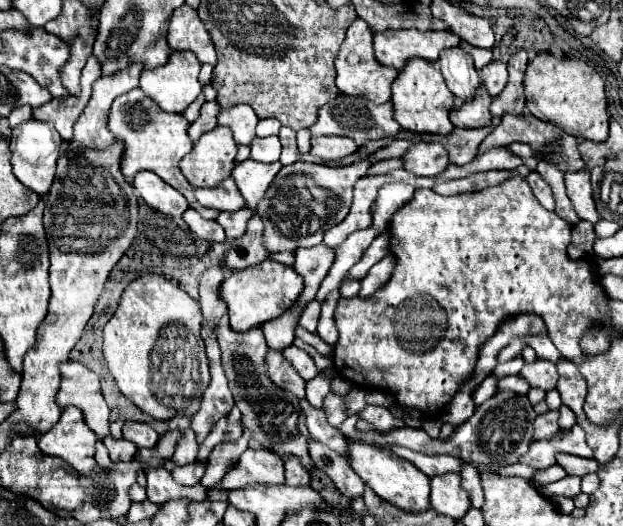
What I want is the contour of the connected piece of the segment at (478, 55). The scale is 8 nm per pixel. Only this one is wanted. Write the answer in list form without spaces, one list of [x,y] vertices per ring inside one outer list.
[[[461,41],[461,43],[459,43],[459,47],[461,47],[461,49],[465,49],[465,51],[473,57],[473,61],[475,61],[475,69],[477,69],[477,71],[481,71],[481,67],[483,67],[483,65],[487,65],[487,63],[493,59],[493,53],[491,53],[489,49],[473,47],[473,45],[465,43],[465,41]]]

